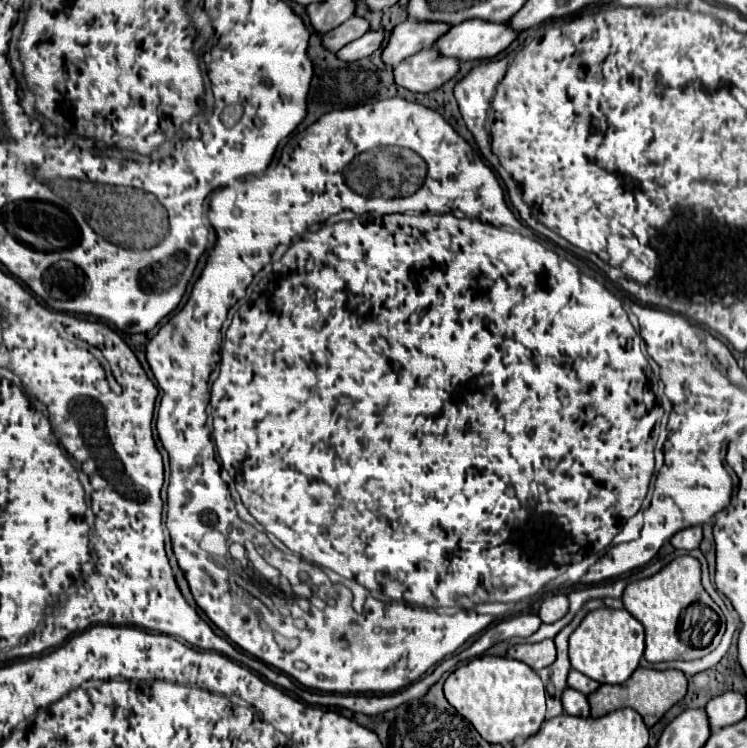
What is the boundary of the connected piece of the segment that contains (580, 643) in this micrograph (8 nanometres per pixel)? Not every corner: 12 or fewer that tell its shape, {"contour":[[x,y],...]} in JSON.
{"contour":[[598,608],[570,634],[572,668],[624,684],[644,654],[644,626]]}

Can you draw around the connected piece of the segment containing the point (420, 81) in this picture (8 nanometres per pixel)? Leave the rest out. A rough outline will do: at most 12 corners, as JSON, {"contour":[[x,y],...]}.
{"contour":[[430,48],[402,60],[394,82],[432,92],[454,78],[456,58]]}

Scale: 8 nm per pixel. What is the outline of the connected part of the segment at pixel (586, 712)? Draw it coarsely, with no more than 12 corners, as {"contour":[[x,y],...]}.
{"contour":[[566,688],[562,706],[566,714],[590,716],[586,696]]}

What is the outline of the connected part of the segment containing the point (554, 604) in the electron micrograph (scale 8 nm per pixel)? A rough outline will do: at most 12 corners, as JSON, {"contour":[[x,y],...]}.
{"contour":[[554,594],[542,602],[538,616],[544,624],[568,612],[568,598]]}

